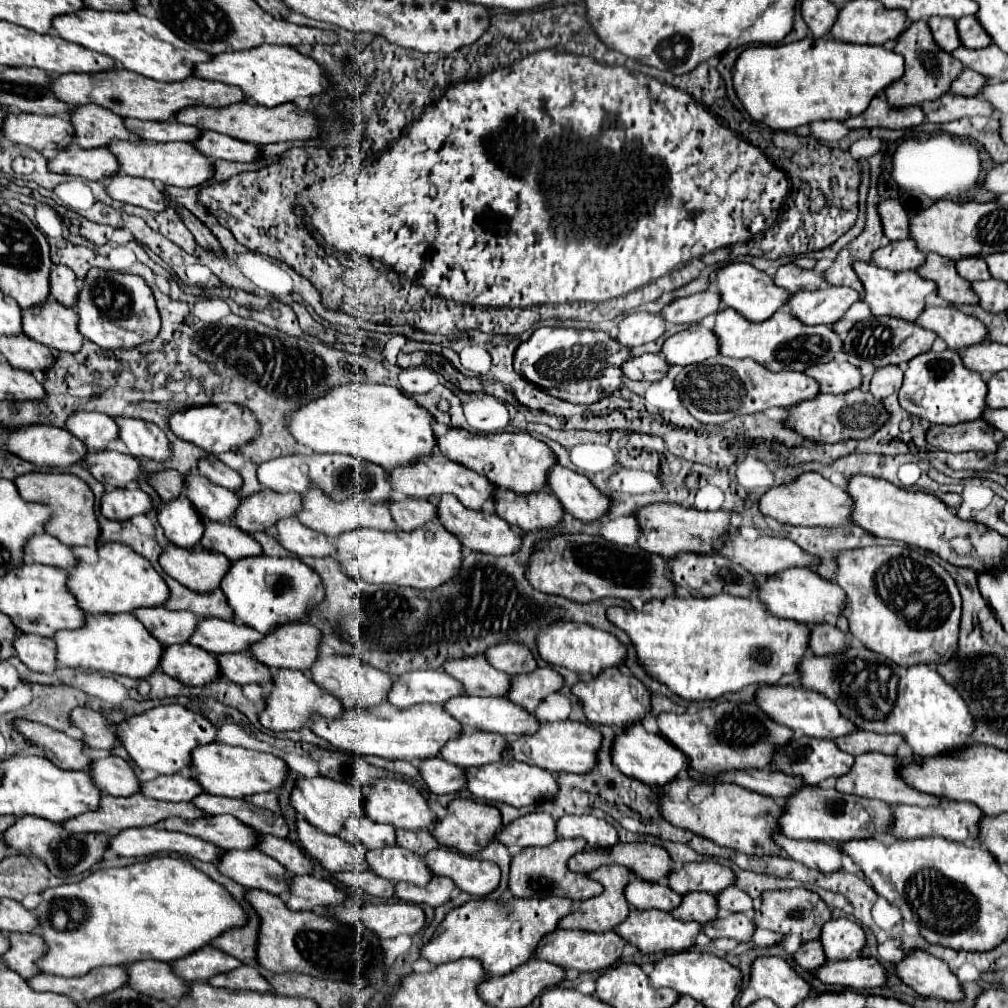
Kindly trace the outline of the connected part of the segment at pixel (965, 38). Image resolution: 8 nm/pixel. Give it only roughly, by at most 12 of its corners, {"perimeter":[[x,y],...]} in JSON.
{"perimeter":[[974,15],[958,19],[964,47],[982,49],[992,43]]}

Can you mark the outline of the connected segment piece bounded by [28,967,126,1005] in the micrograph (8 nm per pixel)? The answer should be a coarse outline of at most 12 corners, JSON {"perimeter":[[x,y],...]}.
{"perimeter":[[98,967],[84,977],[40,973],[36,991],[74,999],[78,1005],[126,983],[124,967]]}

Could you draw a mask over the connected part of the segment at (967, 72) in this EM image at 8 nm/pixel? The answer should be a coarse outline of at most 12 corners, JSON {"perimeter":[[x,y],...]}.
{"perimeter":[[964,69],[952,83],[954,95],[976,97],[986,77]]}

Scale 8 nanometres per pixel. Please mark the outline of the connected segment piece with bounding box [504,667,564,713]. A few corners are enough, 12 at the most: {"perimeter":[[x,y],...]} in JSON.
{"perimeter":[[552,667],[510,677],[508,697],[534,713],[538,703],[562,687]]}

